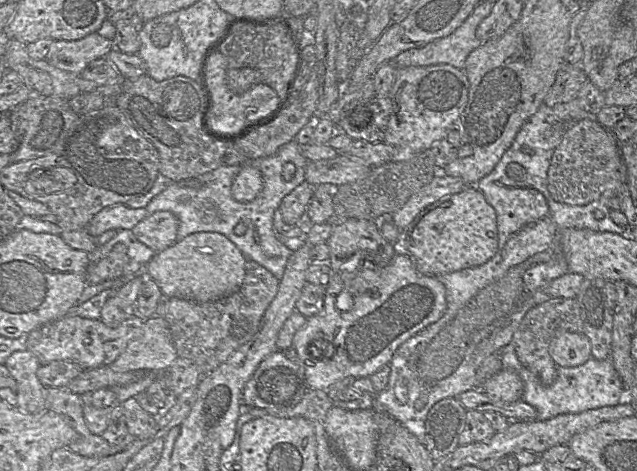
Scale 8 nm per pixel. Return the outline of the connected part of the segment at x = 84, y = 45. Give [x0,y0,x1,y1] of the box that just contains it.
[45,32,114,75]

